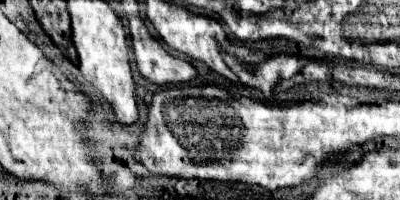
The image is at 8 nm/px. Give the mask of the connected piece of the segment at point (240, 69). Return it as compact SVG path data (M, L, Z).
M225 55L225 63L239 75L239 79L261 91L265 97L269 97L273 93L273 87L277 85L279 79L291 79L309 59L303 59L303 57L291 57L291 55L277 55L269 61L263 61L259 65L255 65L255 75L247 73L245 67L241 65L239 59L231 57L231 55Z

